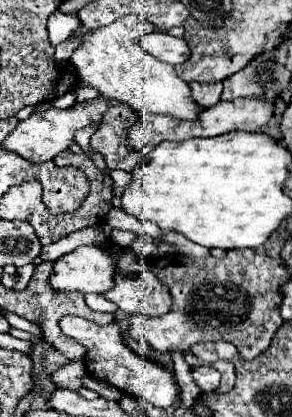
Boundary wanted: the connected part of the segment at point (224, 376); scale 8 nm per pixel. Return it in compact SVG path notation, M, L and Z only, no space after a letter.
M219 360L215 363L212 363L211 367L217 369L221 374L221 382L219 387L215 389L215 395L223 395L223 393L231 391L236 380L235 367L231 365L231 362Z

